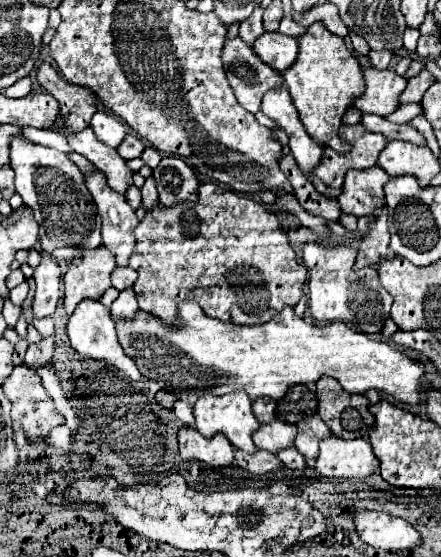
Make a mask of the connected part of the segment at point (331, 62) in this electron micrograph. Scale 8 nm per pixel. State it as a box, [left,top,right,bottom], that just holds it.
[283,22,365,152]

